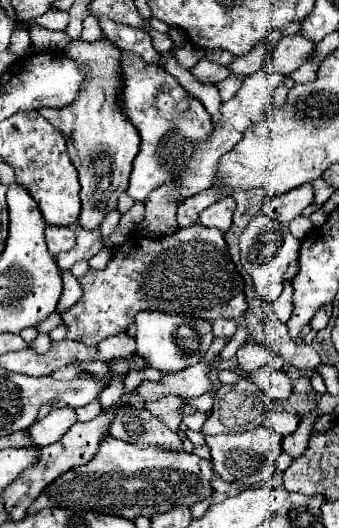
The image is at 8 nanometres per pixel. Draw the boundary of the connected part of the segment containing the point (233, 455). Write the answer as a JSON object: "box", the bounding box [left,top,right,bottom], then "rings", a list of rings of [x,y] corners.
{"box":[205,425,281,489],"rings":[[[263,425],[243,431],[243,433],[219,433],[205,437],[209,449],[211,449],[211,461],[213,471],[227,483],[231,483],[235,489],[247,489],[255,487],[261,481],[269,479],[275,473],[275,459],[281,455],[281,435],[277,435],[273,429],[267,429]]]}

